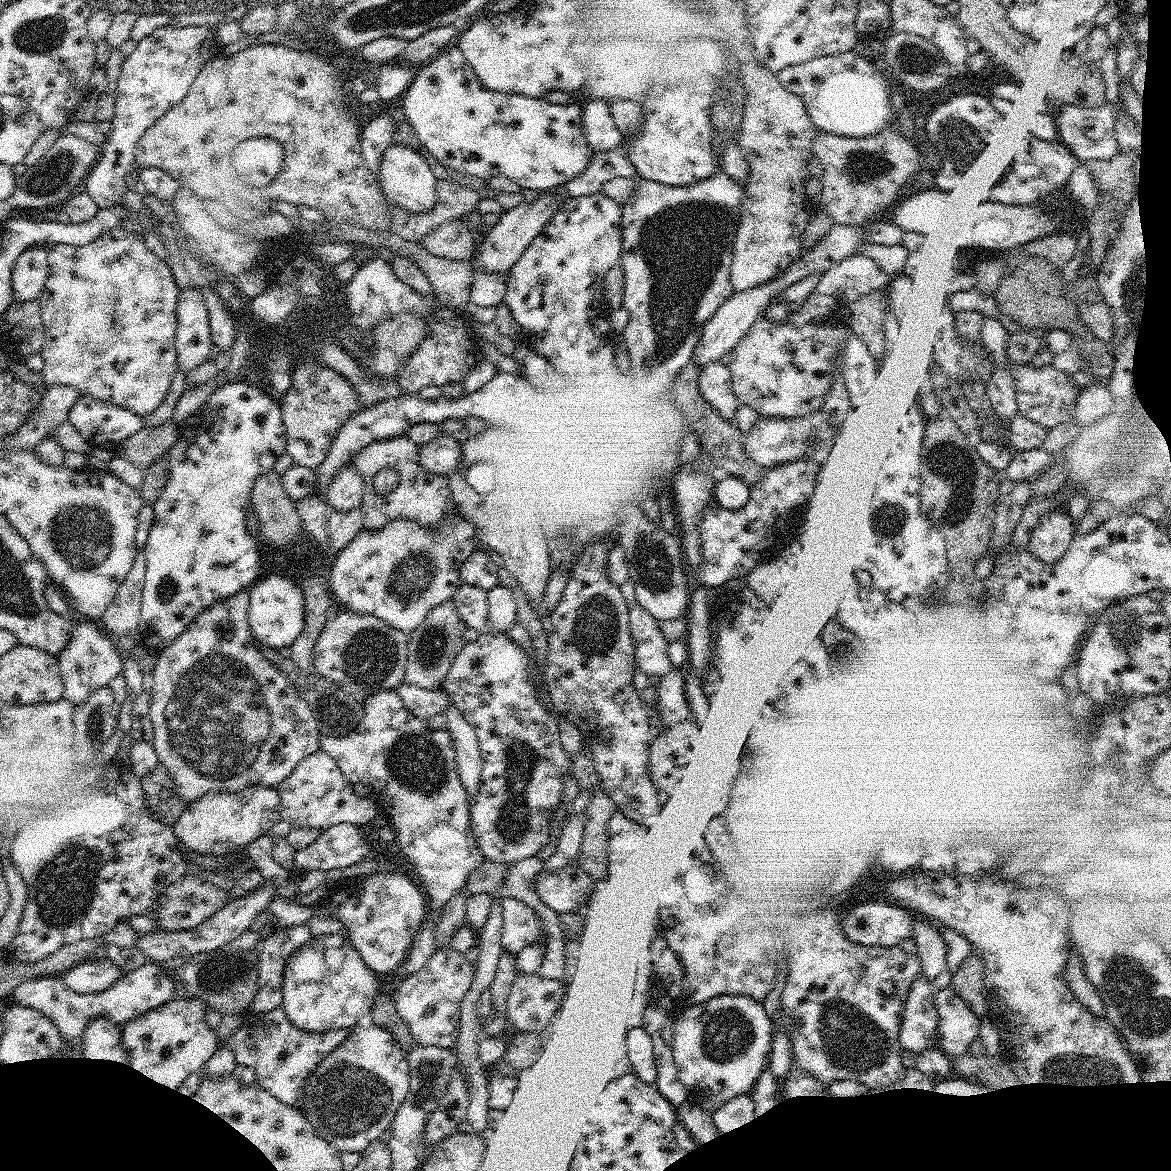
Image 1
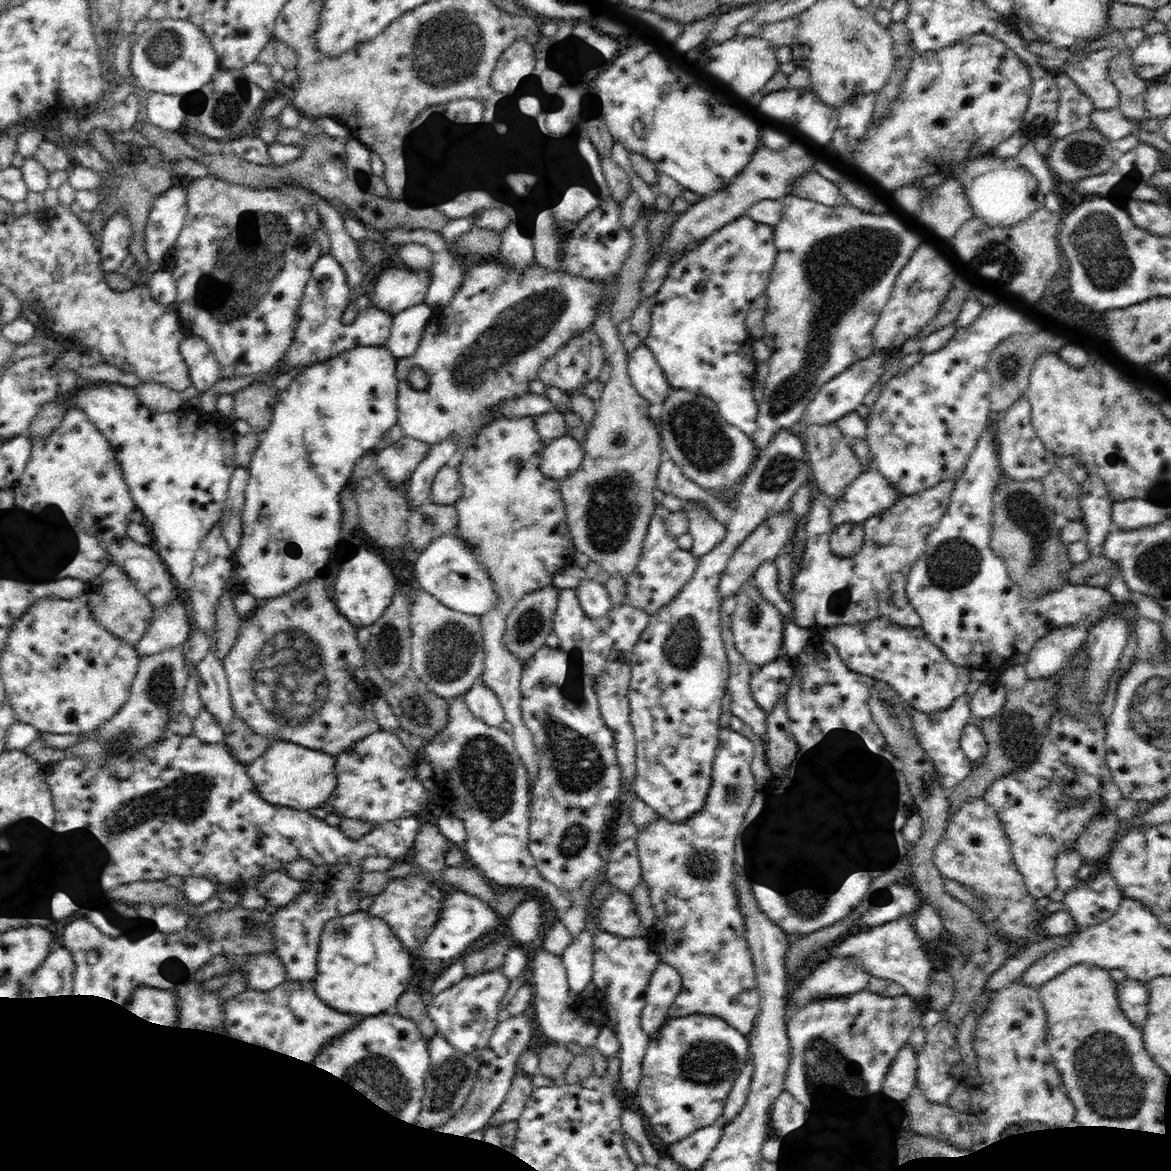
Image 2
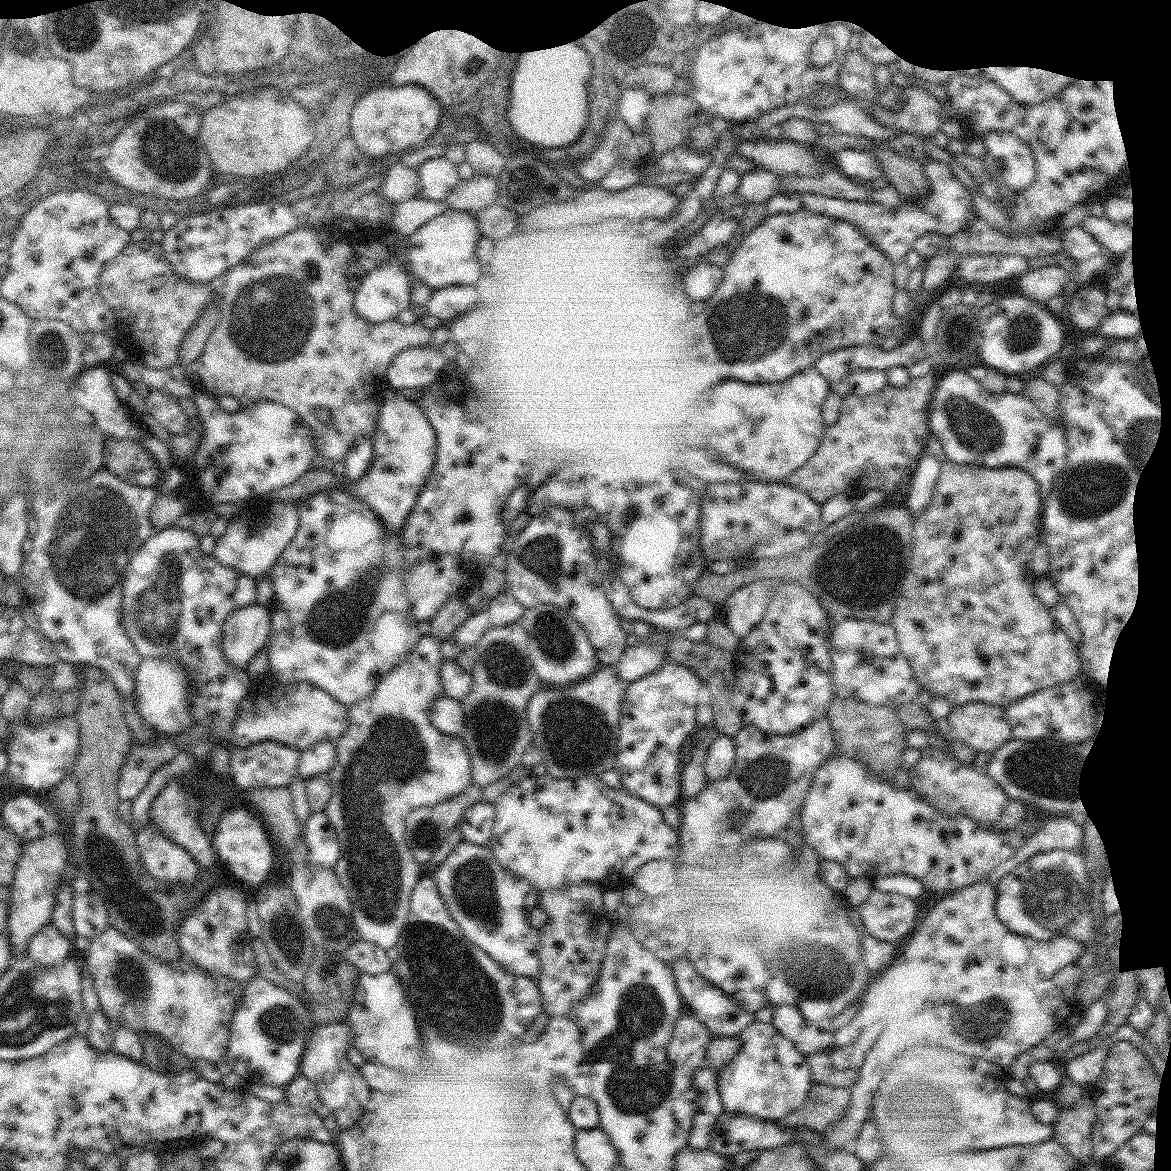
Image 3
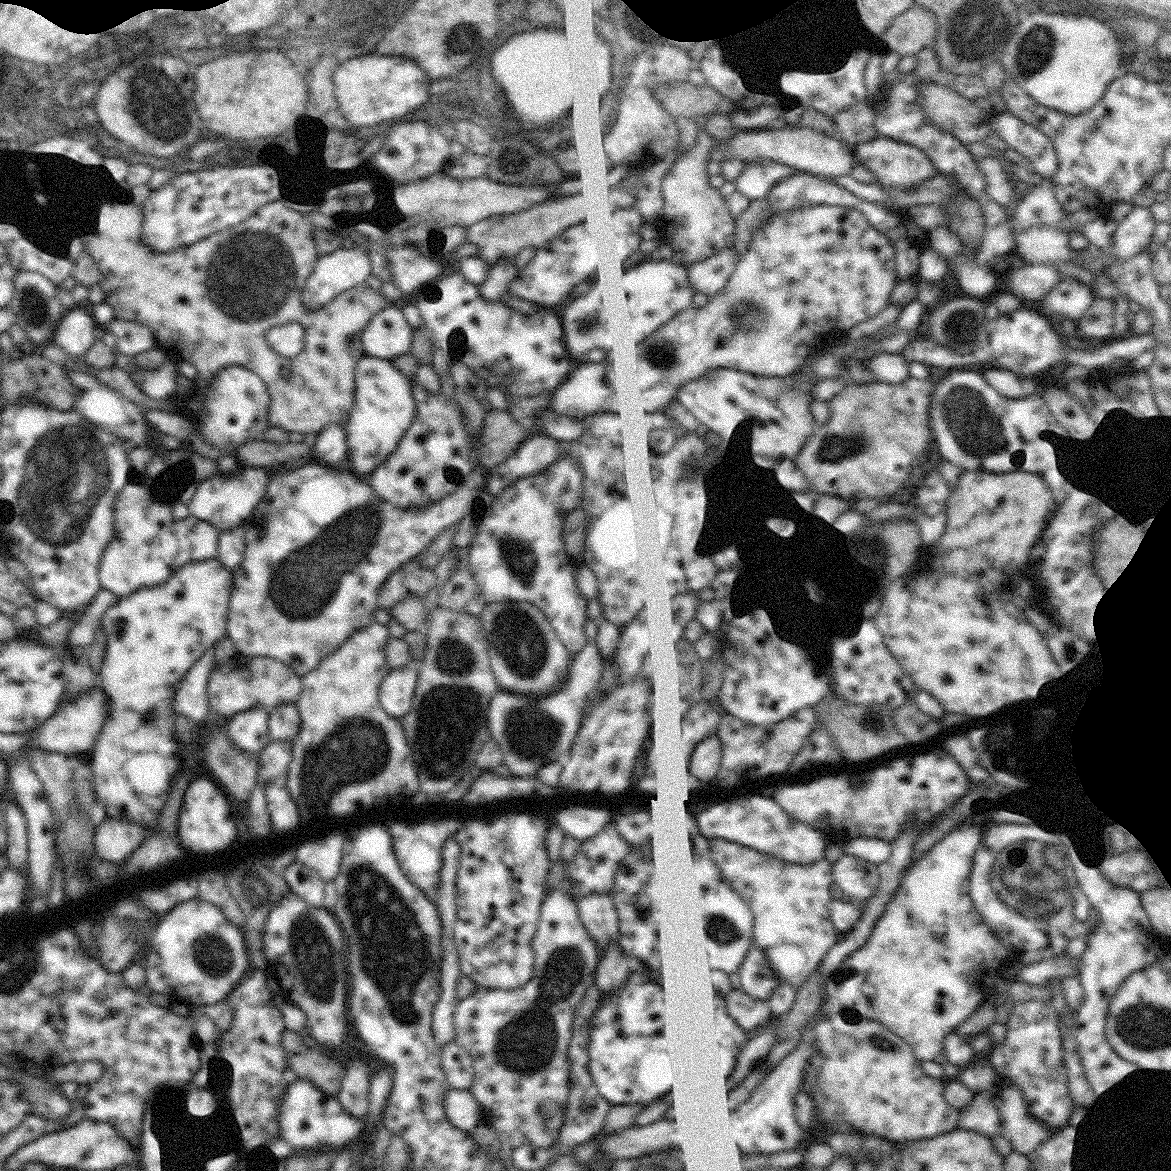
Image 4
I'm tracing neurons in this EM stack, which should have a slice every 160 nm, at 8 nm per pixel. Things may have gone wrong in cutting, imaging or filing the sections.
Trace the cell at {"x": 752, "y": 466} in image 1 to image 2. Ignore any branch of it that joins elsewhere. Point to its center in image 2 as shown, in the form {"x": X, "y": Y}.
{"x": 834, "y": 467}

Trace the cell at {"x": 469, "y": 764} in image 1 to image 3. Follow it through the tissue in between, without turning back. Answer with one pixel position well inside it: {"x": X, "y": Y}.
{"x": 392, "y": 760}

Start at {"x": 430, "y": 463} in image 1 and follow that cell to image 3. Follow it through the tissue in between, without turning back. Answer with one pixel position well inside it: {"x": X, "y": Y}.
{"x": 448, "y": 715}

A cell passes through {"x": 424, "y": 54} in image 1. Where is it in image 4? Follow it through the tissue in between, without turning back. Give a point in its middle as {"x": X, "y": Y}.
{"x": 505, "y": 235}

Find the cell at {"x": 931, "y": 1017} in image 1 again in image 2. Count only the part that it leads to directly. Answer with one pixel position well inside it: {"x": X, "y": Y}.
{"x": 902, "y": 1079}

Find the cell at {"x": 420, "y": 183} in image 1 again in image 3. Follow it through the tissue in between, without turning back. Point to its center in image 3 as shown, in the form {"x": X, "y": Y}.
{"x": 405, "y": 449}

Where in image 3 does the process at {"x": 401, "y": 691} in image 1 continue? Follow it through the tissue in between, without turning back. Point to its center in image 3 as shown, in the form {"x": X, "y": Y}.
{"x": 368, "y": 957}

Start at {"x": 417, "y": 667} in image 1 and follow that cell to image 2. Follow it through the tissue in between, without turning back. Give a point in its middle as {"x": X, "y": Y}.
{"x": 533, "y": 619}

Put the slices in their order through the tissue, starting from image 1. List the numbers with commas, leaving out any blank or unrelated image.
1, 2, 4, 3

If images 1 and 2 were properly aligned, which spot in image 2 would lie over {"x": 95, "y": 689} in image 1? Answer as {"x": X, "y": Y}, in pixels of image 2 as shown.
{"x": 171, "y": 629}

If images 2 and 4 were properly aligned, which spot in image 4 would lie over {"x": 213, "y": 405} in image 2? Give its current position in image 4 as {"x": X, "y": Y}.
{"x": 52, "y": 616}

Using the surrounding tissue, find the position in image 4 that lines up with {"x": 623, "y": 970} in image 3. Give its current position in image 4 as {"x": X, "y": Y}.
{"x": 551, "y": 928}

